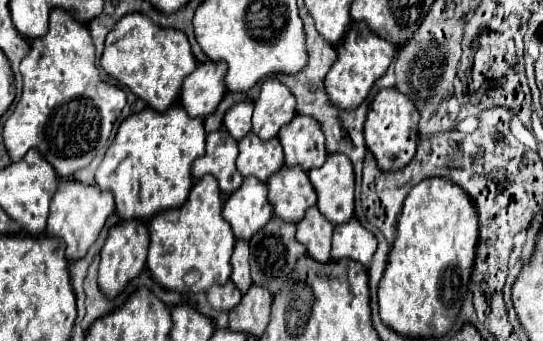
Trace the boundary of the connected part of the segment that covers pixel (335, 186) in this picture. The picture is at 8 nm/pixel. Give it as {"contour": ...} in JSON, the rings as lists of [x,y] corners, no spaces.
{"contour":[[[329,155],[327,161],[309,171],[309,179],[317,191],[317,209],[333,225],[347,223],[353,217],[355,173],[349,157]]]}

